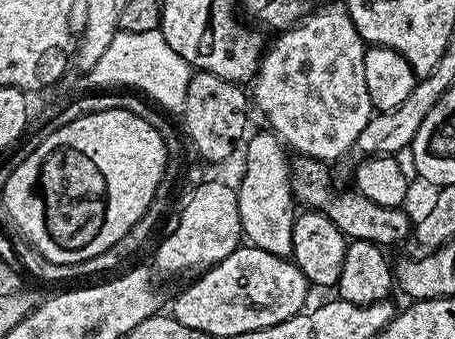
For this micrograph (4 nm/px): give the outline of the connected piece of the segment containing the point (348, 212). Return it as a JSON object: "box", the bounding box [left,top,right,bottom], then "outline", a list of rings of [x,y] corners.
{"box":[290,157,413,248],"outline":[[[296,157],[290,163],[291,167],[291,193],[295,196],[296,203],[304,207],[320,210],[349,240],[369,240],[378,246],[390,248],[397,242],[403,242],[412,237],[413,218],[406,214],[406,209],[398,206],[382,206],[373,204],[365,195],[348,188],[343,195],[331,187],[331,174],[326,161],[315,158]]]}

